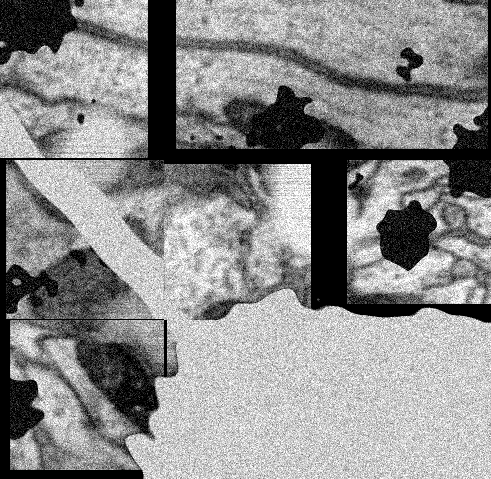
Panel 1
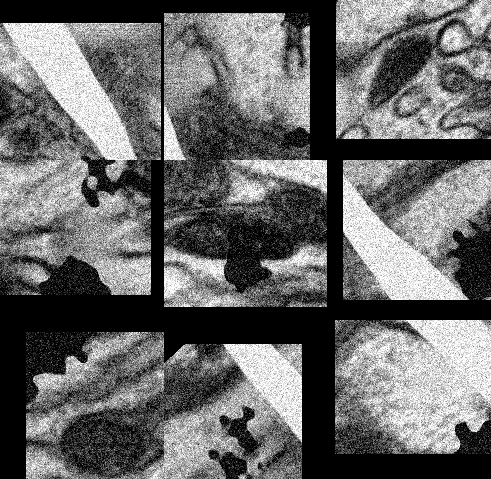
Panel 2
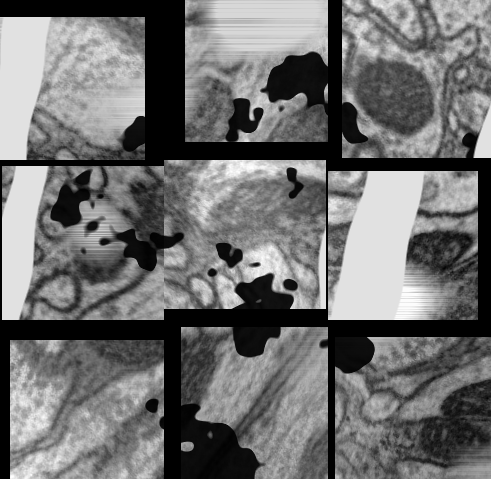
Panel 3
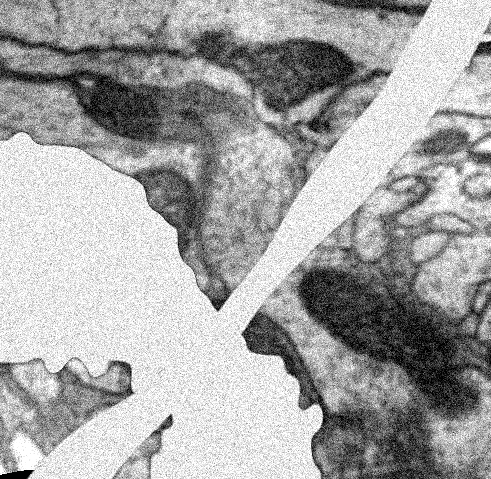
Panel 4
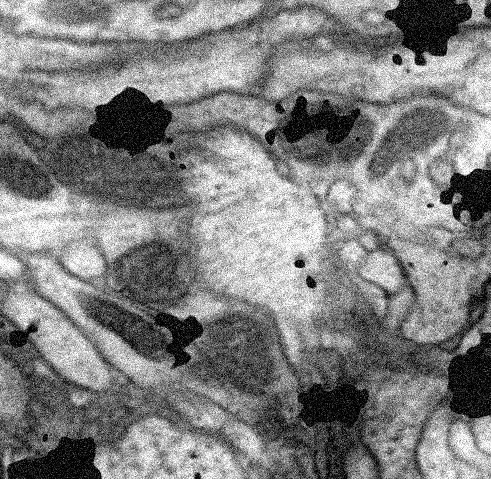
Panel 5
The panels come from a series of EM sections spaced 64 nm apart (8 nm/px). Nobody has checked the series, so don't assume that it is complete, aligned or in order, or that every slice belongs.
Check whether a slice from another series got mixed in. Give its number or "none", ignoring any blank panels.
none

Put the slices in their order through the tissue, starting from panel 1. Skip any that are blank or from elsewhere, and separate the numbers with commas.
1, 4, 3, 2, 5

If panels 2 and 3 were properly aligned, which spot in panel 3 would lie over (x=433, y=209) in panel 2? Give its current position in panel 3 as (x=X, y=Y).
(x=239, y=386)

